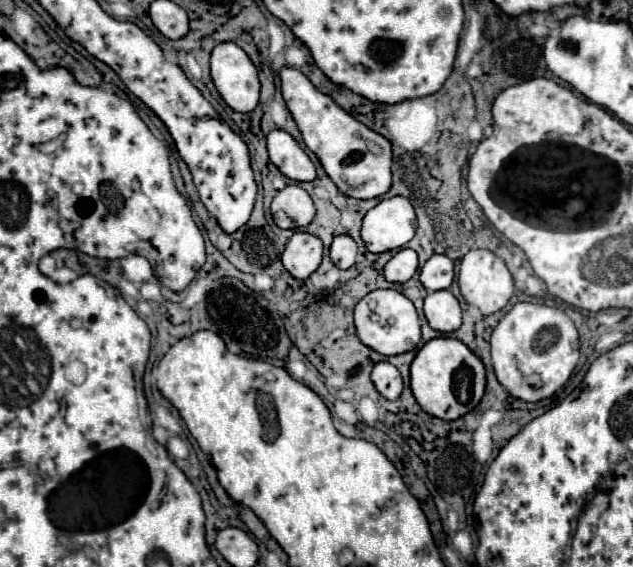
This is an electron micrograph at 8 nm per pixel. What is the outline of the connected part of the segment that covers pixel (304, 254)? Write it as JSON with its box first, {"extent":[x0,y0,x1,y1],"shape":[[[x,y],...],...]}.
{"extent":[282,231,322,279],"shape":[[[296,231],[282,253],[282,265],[294,279],[308,279],[322,261],[322,241],[310,233]]]}

